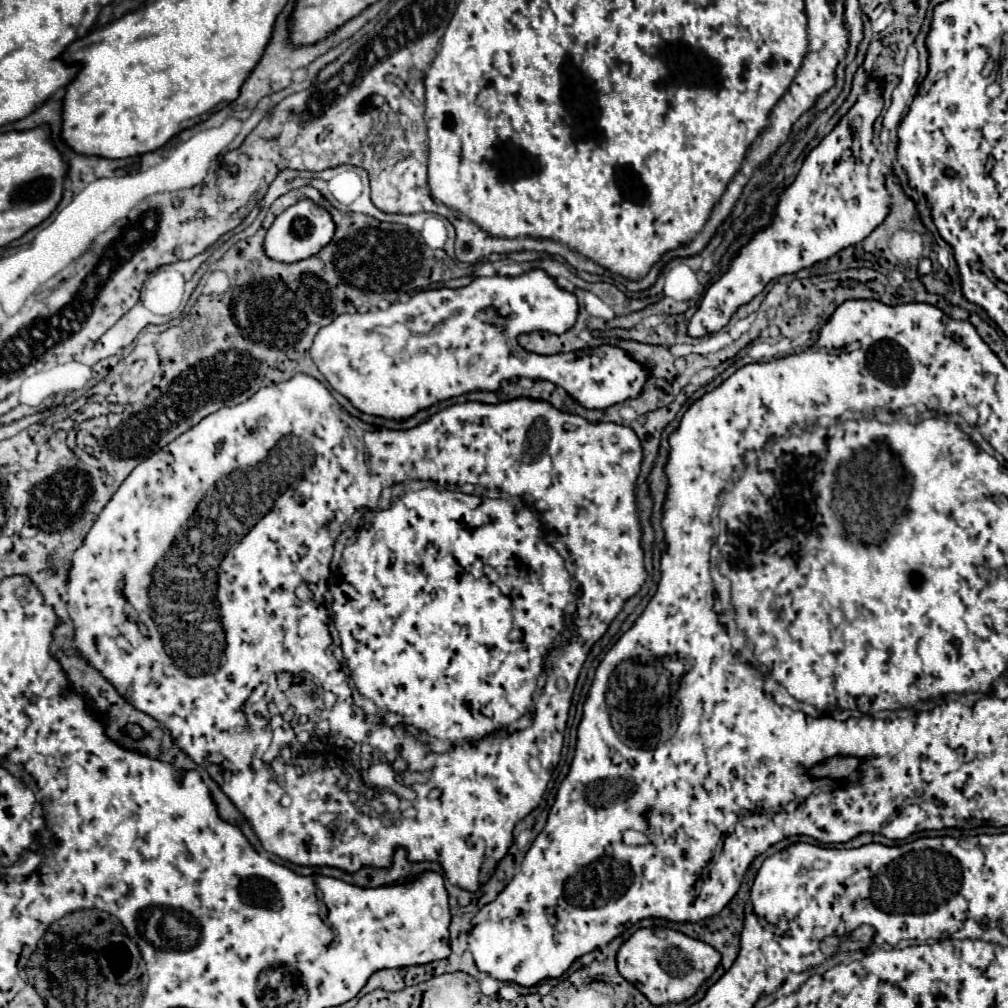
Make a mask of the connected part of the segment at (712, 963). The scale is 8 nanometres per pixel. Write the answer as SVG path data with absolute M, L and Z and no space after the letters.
M640 928L620 946L616 962L620 976L634 982L652 1004L666 1004L690 998L700 984L712 976L720 962L720 954L706 942L688 938L670 928Z

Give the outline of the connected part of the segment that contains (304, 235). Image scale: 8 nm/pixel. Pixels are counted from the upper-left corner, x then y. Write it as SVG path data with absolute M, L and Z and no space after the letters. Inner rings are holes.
M304 198L304 200L296 202L294 206L290 206L288 210L284 210L274 220L274 224L266 232L264 250L266 250L268 258L272 258L276 262L298 262L298 260L318 254L332 240L334 232L336 232L336 224L332 222L332 216L328 214L328 210L318 206L310 198Z

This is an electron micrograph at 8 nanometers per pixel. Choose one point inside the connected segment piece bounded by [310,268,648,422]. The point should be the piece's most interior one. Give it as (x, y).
(477, 350)

